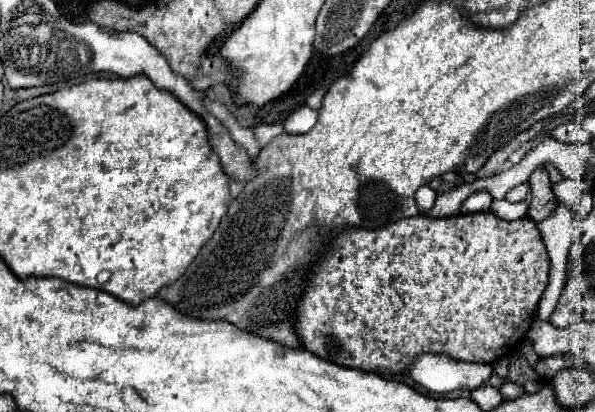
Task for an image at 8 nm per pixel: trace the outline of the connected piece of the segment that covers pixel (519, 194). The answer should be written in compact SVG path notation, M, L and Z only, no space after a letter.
M522 183L522 185L518 185L518 187L512 187L512 189L506 193L506 199L508 199L508 201L512 201L512 203L522 201L522 199L526 199L526 197L528 197L528 191L530 191L528 183Z

